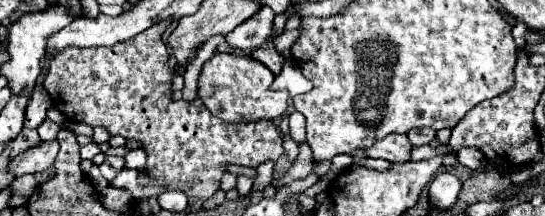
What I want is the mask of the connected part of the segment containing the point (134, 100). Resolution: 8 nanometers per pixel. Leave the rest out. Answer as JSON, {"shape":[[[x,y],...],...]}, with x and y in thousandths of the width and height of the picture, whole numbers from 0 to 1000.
{"shape":[[[305,83],[272,139],[250,157],[231,194],[217,194],[202,222],[128,222],[114,231],[95,287],[81,370],[81,407],[92,435],[95,491],[132,565],[154,565],[161,583],[187,583],[202,620],[228,630],[231,648],[253,648],[272,713],[268,796],[283,815],[305,880],[338,880],[349,917],[382,926],[404,870],[404,815],[411,806],[415,759],[444,759],[470,778],[488,741],[510,741],[521,704],[517,630],[499,556],[481,565],[407,565],[371,472],[319,472],[312,380],[319,324],[305,306],[308,231],[297,185],[301,139],[316,111],[319,83]]]}

